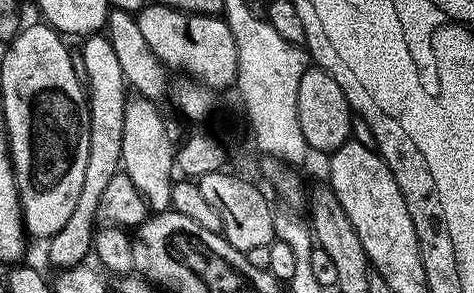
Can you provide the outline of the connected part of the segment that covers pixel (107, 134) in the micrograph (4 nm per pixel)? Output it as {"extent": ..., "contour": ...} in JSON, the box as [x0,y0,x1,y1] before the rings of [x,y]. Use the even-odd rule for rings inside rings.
{"extent":[47,33,131,270],"contour":[[[105,33],[84,36],[79,55],[79,67],[87,88],[89,120],[91,121],[91,144],[88,150],[88,165],[84,173],[83,187],[75,210],[67,219],[67,225],[48,240],[47,257],[55,269],[63,270],[82,264],[92,254],[93,236],[98,220],[98,205],[108,182],[120,170],[123,133],[127,126],[125,106],[129,103],[131,88],[125,79],[119,58],[112,48],[112,41]]]}

